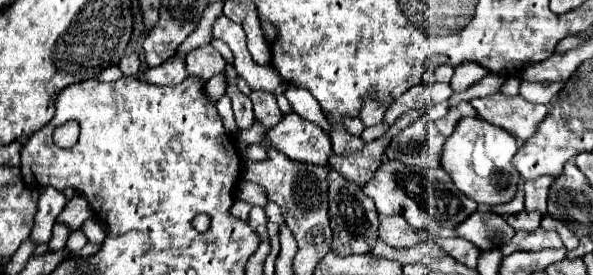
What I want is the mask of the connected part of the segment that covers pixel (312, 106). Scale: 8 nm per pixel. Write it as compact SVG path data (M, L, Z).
M290 85L284 95L294 112L318 124L321 128L324 128L326 134L330 134L332 126L330 126L330 123L321 111L320 104L308 90Z

